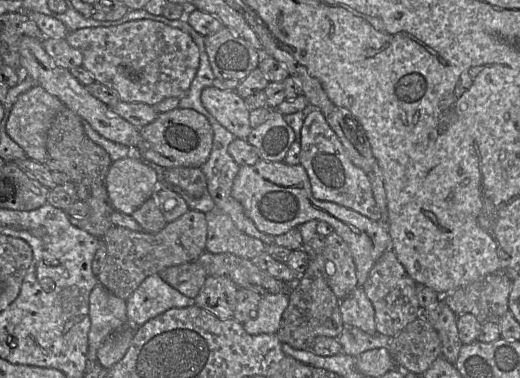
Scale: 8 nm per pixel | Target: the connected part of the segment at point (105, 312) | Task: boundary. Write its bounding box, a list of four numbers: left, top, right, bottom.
[88,283,128,362]

